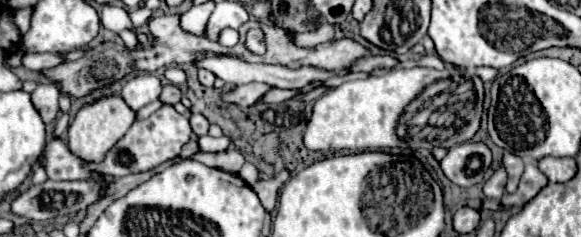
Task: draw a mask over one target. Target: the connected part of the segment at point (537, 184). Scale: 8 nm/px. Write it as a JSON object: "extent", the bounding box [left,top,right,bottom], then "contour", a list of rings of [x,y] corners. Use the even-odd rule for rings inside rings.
{"extent":[500,164,548,208],"contour":[[[528,164],[518,184],[518,190],[514,194],[504,194],[500,198],[500,204],[508,208],[520,208],[522,204],[530,202],[546,184],[548,184],[548,178],[540,172],[540,168],[536,164]]]}

